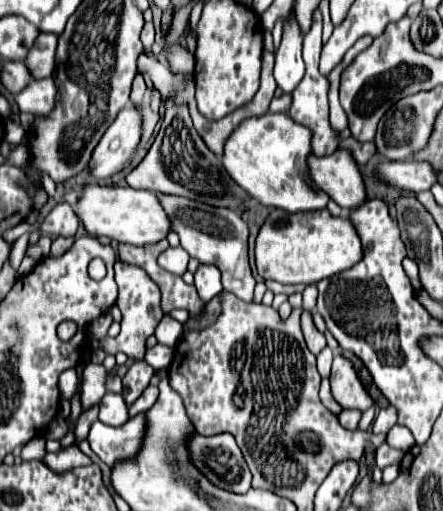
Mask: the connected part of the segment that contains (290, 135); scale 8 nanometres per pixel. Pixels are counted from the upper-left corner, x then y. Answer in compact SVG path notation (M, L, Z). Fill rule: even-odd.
M266 113L244 119L228 137L222 151L222 165L232 179L246 189L258 203L278 207L290 213L318 211L330 201L324 191L310 183L306 173L306 157L312 153L310 129L294 123L288 113Z

